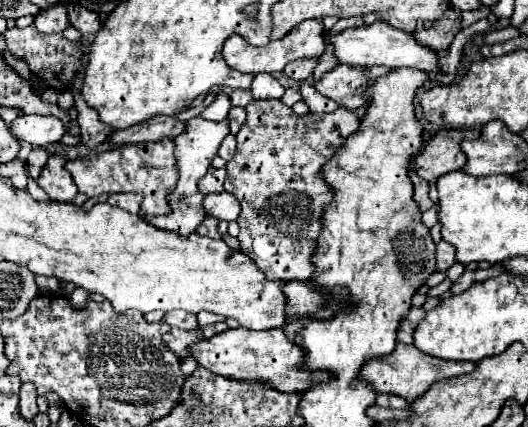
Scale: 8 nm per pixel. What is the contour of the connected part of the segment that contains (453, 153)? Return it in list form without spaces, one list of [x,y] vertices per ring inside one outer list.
[[[442,129],[438,131],[416,157],[416,173],[429,183],[429,197],[434,203],[439,201],[436,181],[438,177],[458,171],[466,165],[466,155],[460,143],[464,139],[476,139],[480,129]]]

